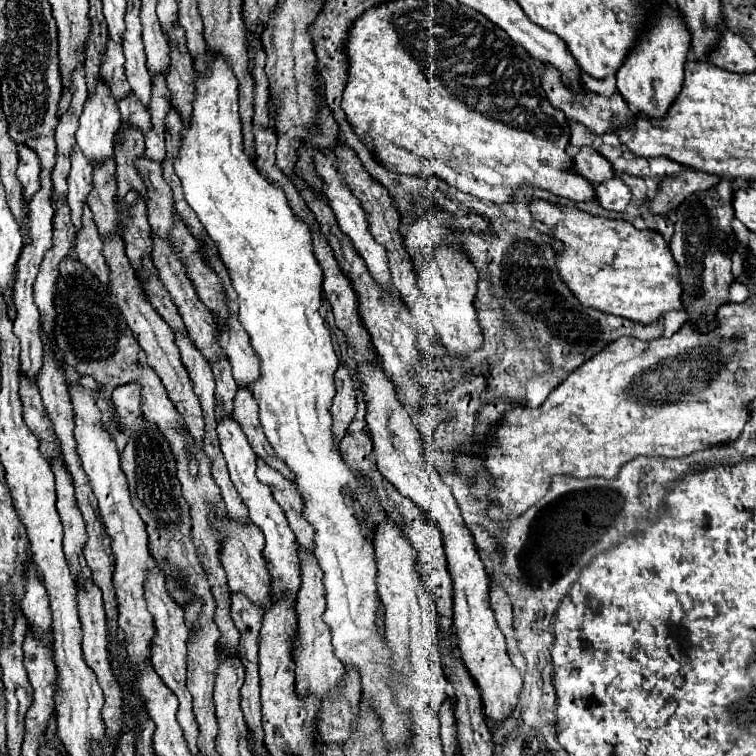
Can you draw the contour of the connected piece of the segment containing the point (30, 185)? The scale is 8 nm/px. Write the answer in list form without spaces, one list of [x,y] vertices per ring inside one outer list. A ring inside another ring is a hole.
[[[19,146],[17,178],[23,186],[23,202],[27,204],[39,190],[39,158],[35,158],[35,152],[27,150],[27,146]]]

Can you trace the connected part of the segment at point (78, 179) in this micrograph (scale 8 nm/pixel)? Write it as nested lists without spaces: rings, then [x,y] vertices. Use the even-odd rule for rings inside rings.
[[[75,144],[73,150],[71,150],[71,170],[69,170],[69,176],[67,176],[67,186],[69,186],[67,202],[69,202],[69,208],[71,208],[71,220],[77,228],[81,226],[83,202],[85,202],[87,194],[91,192],[91,170],[93,170],[91,160]]]

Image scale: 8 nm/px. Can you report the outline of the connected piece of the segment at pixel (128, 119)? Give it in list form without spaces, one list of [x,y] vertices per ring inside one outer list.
[[[129,92],[125,98],[117,100],[117,106],[121,110],[123,124],[135,124],[143,132],[147,132],[151,128],[149,110],[147,110],[147,106],[133,92]]]

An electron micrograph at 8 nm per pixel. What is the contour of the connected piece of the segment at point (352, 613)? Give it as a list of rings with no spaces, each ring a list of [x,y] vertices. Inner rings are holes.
[[[205,48],[205,64],[207,68],[203,72],[195,72],[195,98],[193,98],[193,112],[191,112],[191,120],[189,124],[181,130],[181,146],[179,146],[179,152],[177,152],[177,158],[173,162],[173,168],[175,168],[175,174],[179,176],[181,180],[181,186],[183,186],[183,194],[185,194],[185,200],[187,204],[195,210],[197,218],[201,220],[205,232],[209,234],[209,238],[217,244],[217,250],[219,250],[219,256],[223,260],[223,264],[227,266],[229,270],[229,276],[231,276],[231,282],[233,282],[233,288],[237,292],[237,302],[239,302],[239,322],[241,326],[245,328],[245,332],[249,334],[251,338],[251,346],[255,348],[255,352],[259,354],[261,358],[261,378],[253,384],[253,396],[257,398],[259,402],[259,418],[261,418],[261,426],[263,426],[263,432],[265,436],[269,438],[269,442],[273,444],[277,456],[281,460],[285,460],[289,464],[289,468],[295,472],[295,486],[305,502],[305,518],[311,522],[311,526],[315,528],[315,556],[317,556],[317,562],[323,570],[323,584],[325,584],[325,592],[327,592],[327,610],[323,614],[327,626],[331,628],[333,632],[333,648],[335,648],[335,656],[343,662],[345,668],[355,668],[359,674],[361,674],[361,686],[363,686],[363,692],[365,692],[365,698],[373,702],[373,708],[375,712],[379,714],[381,718],[381,730],[383,730],[383,736],[385,736],[385,742],[389,744],[389,748],[397,746],[397,744],[403,744],[409,736],[411,736],[411,726],[409,726],[409,714],[403,712],[395,700],[393,700],[393,660],[391,660],[391,648],[387,646],[383,634],[377,634],[377,628],[375,628],[375,612],[377,612],[377,600],[379,600],[379,594],[375,590],[375,576],[377,576],[377,566],[375,566],[375,554],[373,554],[373,544],[365,538],[367,536],[367,530],[381,522],[383,516],[379,514],[379,506],[375,506],[375,498],[367,498],[367,482],[363,482],[359,476],[355,476],[351,470],[347,470],[347,464],[343,462],[343,456],[341,452],[337,450],[337,444],[333,442],[333,436],[331,436],[331,414],[329,414],[329,404],[331,404],[331,398],[335,396],[335,384],[333,384],[333,374],[339,366],[339,358],[333,350],[333,342],[331,342],[331,334],[323,322],[323,316],[319,314],[319,306],[321,306],[321,278],[323,278],[323,272],[313,256],[313,246],[311,246],[311,234],[307,230],[307,224],[301,220],[301,218],[295,218],[293,210],[289,208],[289,202],[285,198],[285,192],[279,188],[279,186],[273,186],[265,176],[259,174],[259,170],[255,168],[255,160],[245,154],[245,146],[243,146],[243,132],[241,132],[241,116],[239,116],[239,82],[231,70],[231,66],[227,64],[227,58],[221,58],[215,50],[211,48]],[[343,488],[347,488],[363,506],[363,510],[367,512],[367,522],[361,524],[357,522],[355,518],[355,510],[351,510],[351,506],[347,502],[343,502]]]

